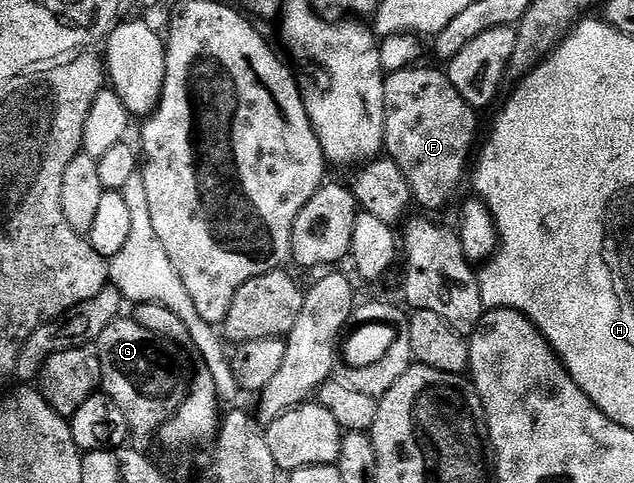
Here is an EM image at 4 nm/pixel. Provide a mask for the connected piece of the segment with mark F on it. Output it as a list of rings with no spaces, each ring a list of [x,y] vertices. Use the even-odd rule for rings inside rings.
[[[422,68],[401,69],[386,77],[384,149],[389,160],[404,171],[413,204],[422,209],[442,209],[457,191],[462,176],[465,173],[467,176],[475,152],[474,136],[478,133],[479,114],[466,102],[464,95],[452,87],[443,70],[441,73],[438,69]]]

